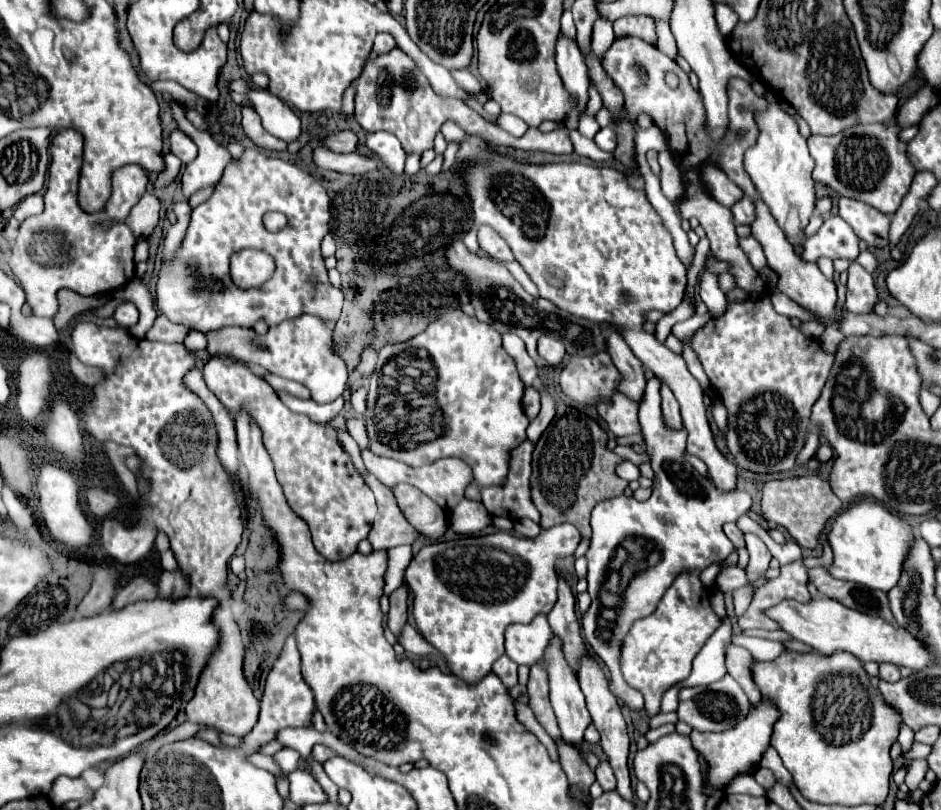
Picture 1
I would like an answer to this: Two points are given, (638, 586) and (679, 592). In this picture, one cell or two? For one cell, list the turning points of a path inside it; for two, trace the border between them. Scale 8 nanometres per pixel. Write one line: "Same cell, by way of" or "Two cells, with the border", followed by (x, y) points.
Two cells, with the border (624, 639), (638, 619), (643, 619), (654, 613), (658, 608), (658, 603), (672, 586), (674, 579), (682, 571), (701, 570)

